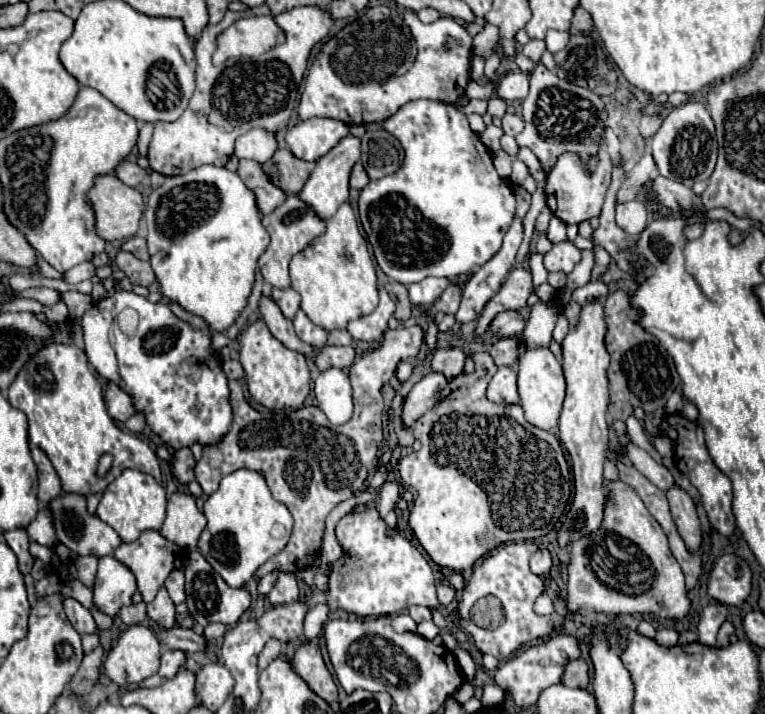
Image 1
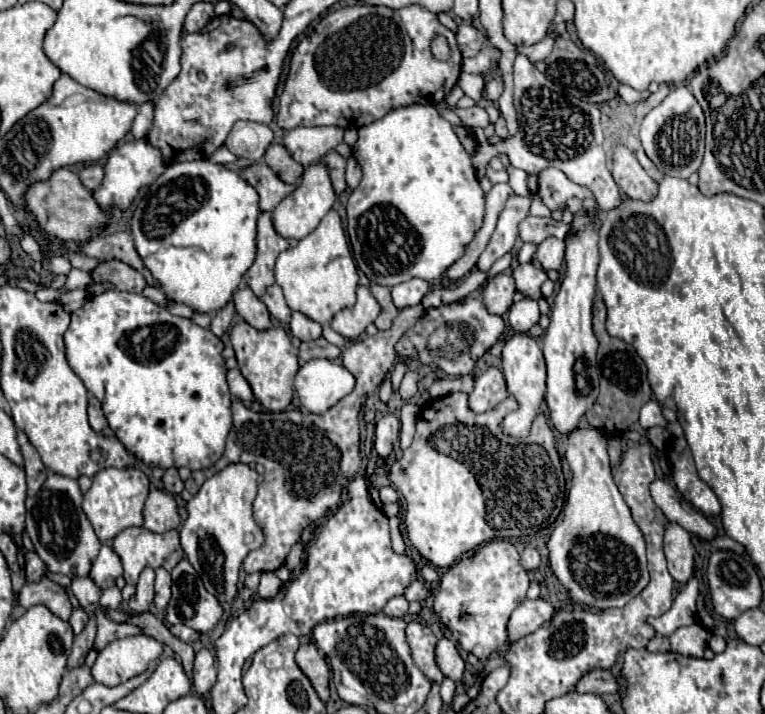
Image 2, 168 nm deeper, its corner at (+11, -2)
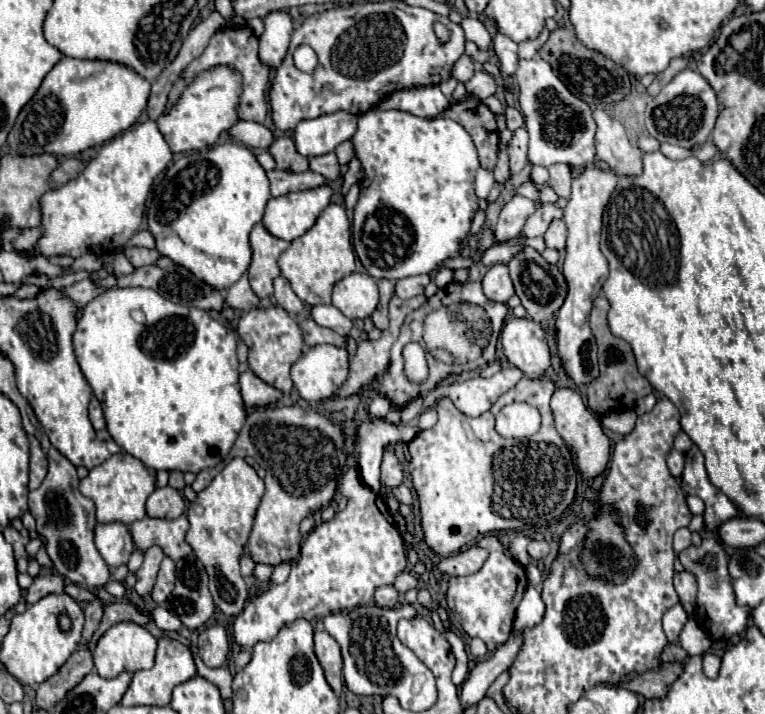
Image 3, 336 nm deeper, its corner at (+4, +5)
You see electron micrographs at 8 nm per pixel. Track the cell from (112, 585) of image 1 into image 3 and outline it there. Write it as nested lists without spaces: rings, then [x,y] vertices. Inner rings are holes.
[[[98,522],[94,528],[94,544],[110,568],[126,564],[134,550],[132,534],[122,522]]]

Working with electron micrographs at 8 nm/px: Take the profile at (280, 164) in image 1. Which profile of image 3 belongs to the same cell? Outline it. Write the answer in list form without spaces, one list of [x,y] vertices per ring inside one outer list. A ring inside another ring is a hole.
[[[282,136],[282,138],[274,140],[272,146],[270,146],[270,154],[276,160],[276,166],[280,170],[288,170],[288,172],[308,170],[308,158],[298,154],[298,150],[294,146],[294,140],[288,138],[288,136]]]

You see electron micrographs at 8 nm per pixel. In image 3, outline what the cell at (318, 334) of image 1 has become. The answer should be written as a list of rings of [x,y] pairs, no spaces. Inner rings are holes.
[[[322,304],[322,306],[314,306],[312,308],[312,318],[316,320],[316,324],[334,330],[340,336],[348,336],[348,332],[354,326],[354,320],[350,320],[348,316],[344,316],[338,308],[334,308],[332,304]]]

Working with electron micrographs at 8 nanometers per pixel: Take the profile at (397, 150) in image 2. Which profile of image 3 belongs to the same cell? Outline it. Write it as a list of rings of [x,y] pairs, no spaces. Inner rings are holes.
[[[370,110],[358,118],[358,130],[352,144],[366,172],[354,208],[352,242],[368,274],[376,280],[400,280],[416,274],[430,274],[438,270],[446,258],[458,256],[460,244],[468,236],[472,218],[478,212],[474,174],[480,164],[470,134],[454,120],[428,120],[400,110]]]

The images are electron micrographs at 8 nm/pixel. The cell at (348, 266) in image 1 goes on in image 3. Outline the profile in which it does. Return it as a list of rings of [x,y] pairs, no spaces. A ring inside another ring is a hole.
[[[330,204],[328,208],[324,208],[316,224],[280,254],[278,266],[302,302],[310,306],[330,304],[334,284],[352,274],[356,268],[356,254],[350,240],[350,220],[346,216],[346,210],[338,204]]]

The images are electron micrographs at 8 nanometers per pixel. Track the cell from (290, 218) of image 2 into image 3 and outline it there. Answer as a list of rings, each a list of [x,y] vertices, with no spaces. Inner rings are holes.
[[[320,186],[308,192],[290,192],[270,198],[262,224],[272,236],[292,242],[314,226],[318,214],[328,206],[330,194],[330,186]]]

